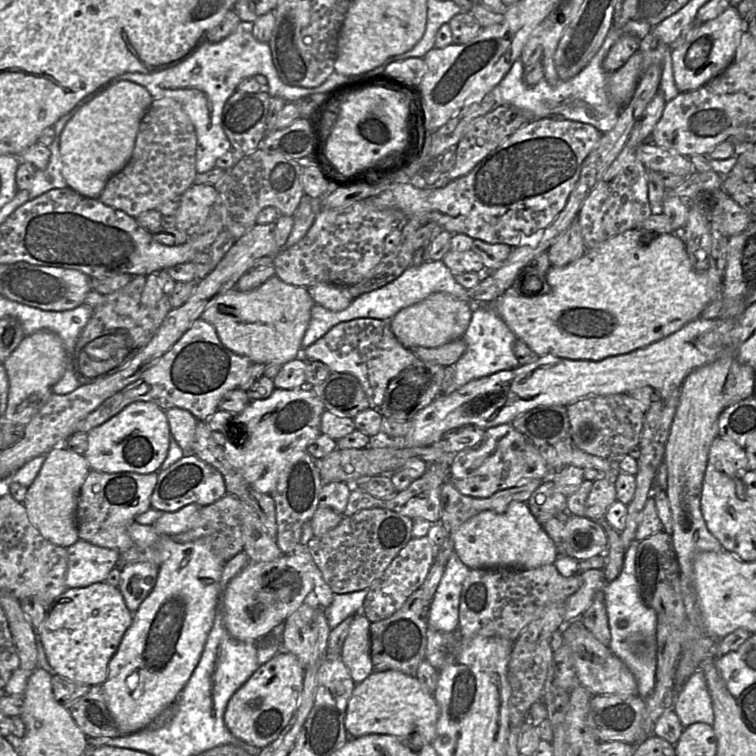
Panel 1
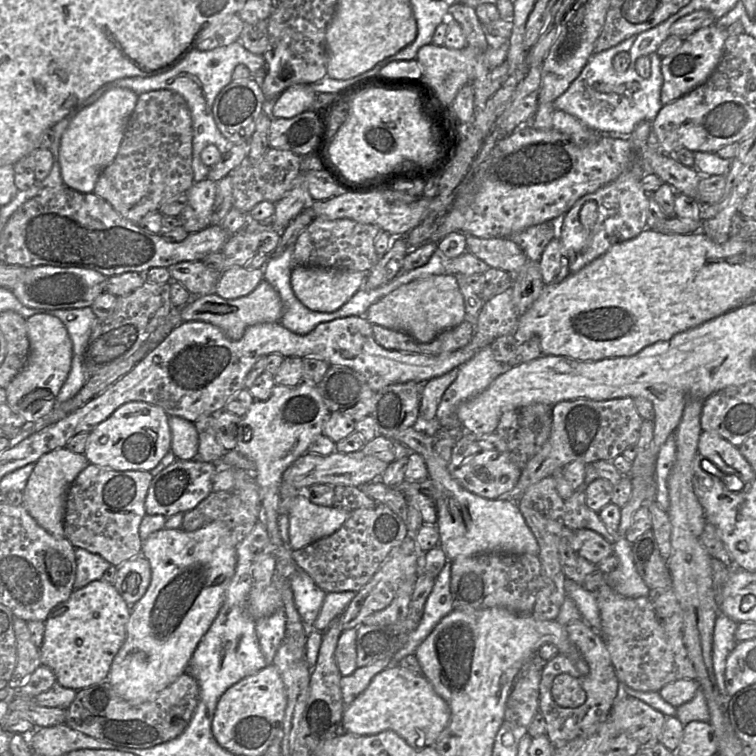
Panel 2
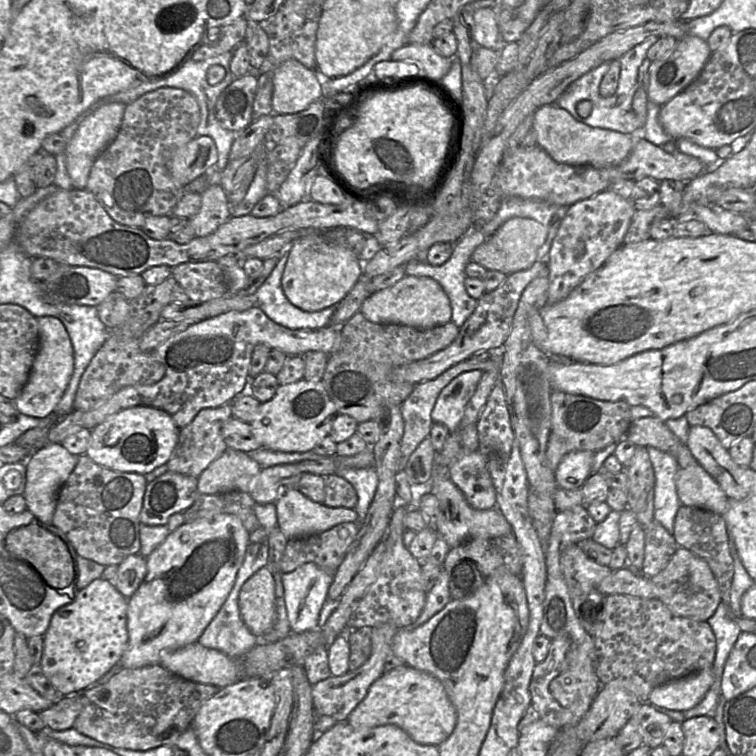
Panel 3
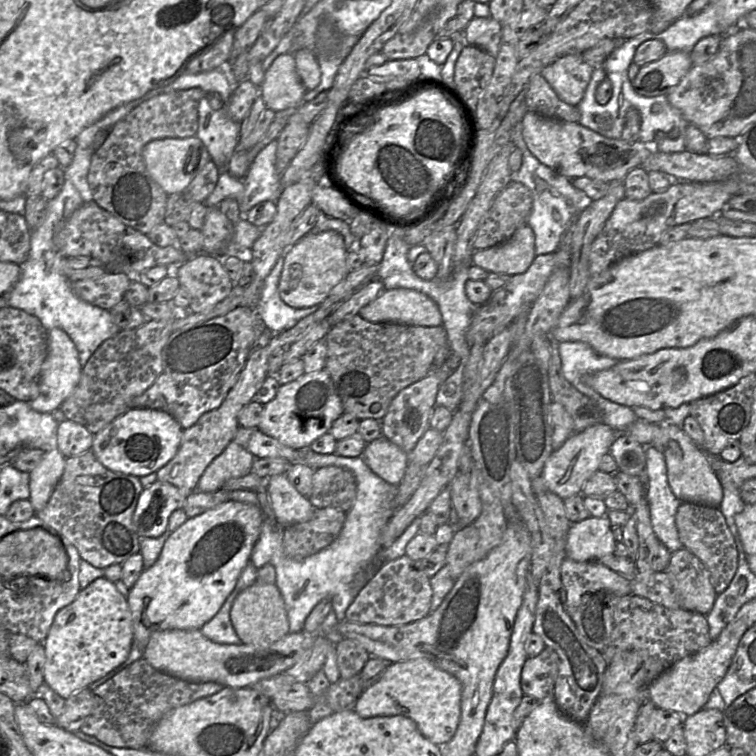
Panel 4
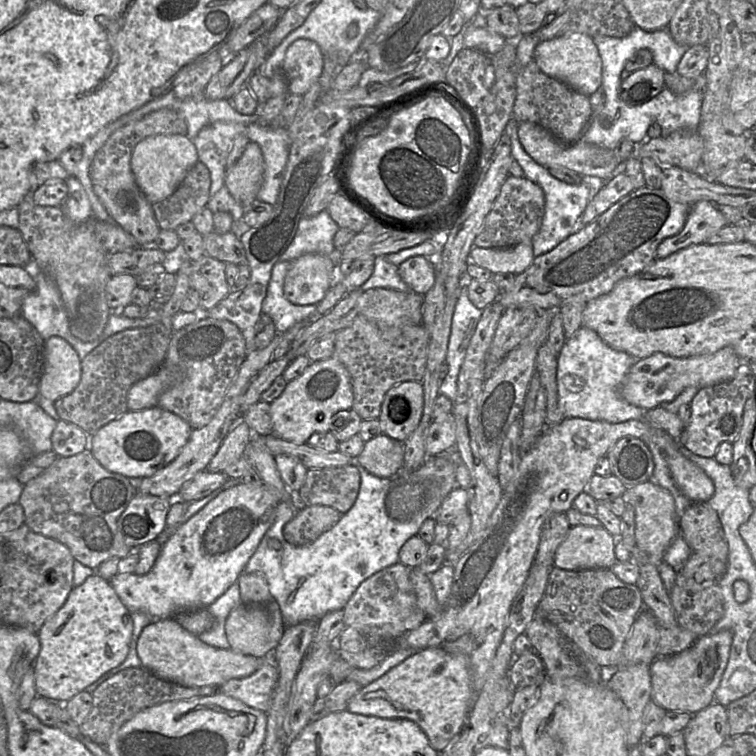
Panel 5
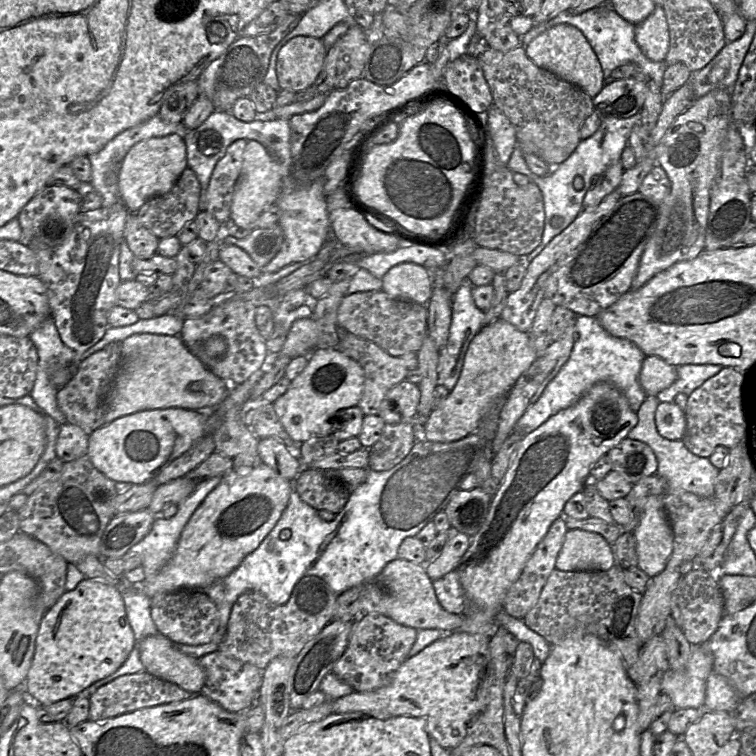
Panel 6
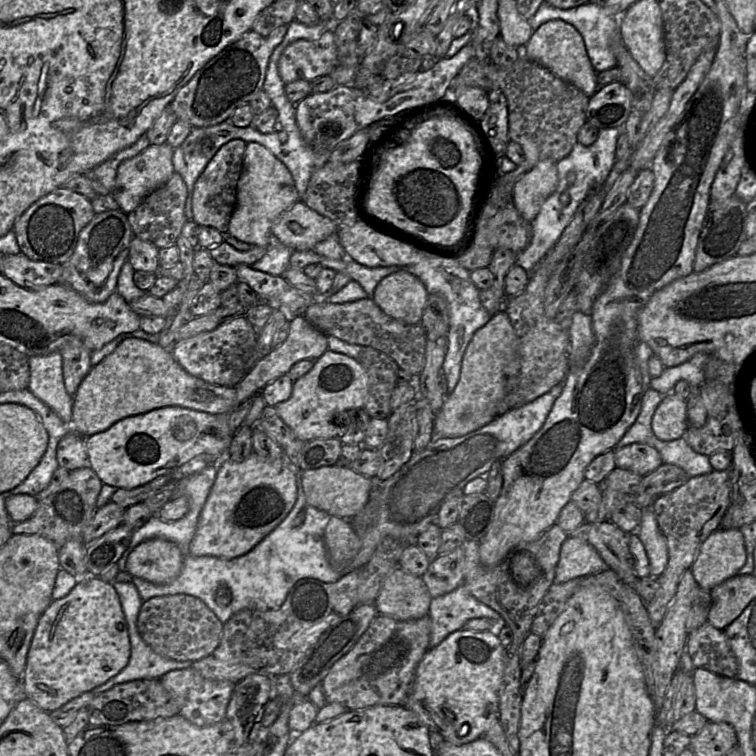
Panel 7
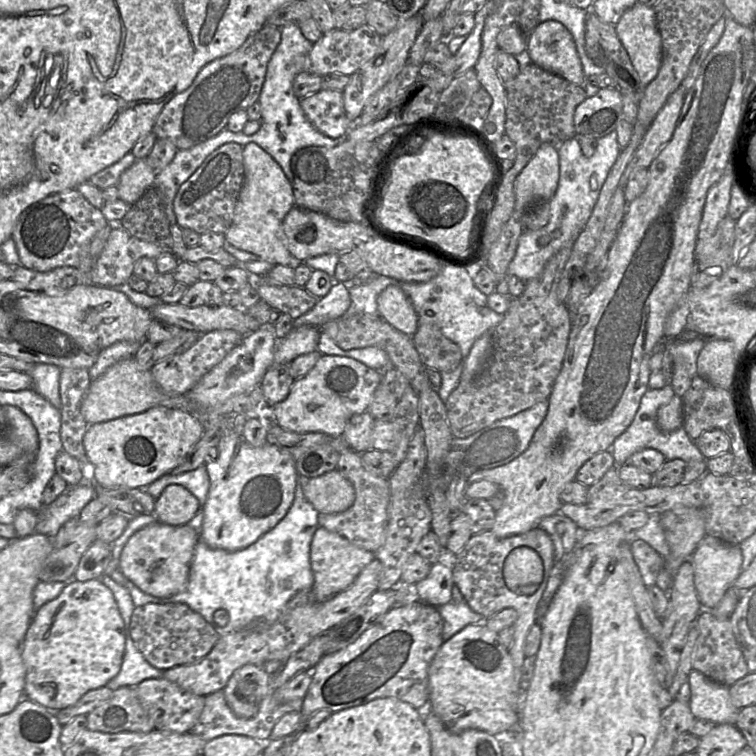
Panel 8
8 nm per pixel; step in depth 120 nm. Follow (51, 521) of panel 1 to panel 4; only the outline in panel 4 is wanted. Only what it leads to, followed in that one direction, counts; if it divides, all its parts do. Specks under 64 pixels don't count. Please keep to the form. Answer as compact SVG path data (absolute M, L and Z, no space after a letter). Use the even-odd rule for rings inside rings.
M56 448L45 450L38 465L29 473L28 500L35 513L47 505L63 474L65 459Z

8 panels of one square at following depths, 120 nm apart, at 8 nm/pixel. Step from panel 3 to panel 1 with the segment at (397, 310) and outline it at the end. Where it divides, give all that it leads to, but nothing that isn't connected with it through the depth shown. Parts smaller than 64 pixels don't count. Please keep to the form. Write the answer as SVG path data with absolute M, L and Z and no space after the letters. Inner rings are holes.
M435 292L424 300L401 309L389 320L389 324L404 347L437 348L464 336L473 310L474 306L470 301L458 299L446 292Z

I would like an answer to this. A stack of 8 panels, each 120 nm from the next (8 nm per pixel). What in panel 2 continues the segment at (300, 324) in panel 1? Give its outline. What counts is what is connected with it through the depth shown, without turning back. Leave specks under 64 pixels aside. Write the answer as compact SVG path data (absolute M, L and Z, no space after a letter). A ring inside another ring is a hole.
M266 280L248 295L236 299L224 299L216 293L192 299L180 308L182 322L202 321L210 323L223 331L227 338L237 341L245 330L252 325L280 322L283 314L283 303L277 290Z

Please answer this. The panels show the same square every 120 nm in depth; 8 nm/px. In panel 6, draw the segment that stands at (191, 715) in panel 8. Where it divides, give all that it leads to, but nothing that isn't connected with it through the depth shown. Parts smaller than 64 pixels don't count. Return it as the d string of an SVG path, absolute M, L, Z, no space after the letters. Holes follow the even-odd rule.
M219 651L199 658L199 664L205 672L205 683L201 694L216 702L225 710L238 712L251 708L258 702L264 670Z

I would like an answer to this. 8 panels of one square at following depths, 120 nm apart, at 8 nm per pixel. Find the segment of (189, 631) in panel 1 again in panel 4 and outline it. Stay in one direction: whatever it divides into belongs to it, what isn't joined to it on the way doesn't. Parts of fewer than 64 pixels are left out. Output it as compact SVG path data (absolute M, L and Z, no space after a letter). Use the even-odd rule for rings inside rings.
M230 500L188 518L171 532L156 562L144 569L133 587L125 591L132 616L133 643L143 650L154 632L172 629L200 630L211 620L234 589L242 570L250 562L252 549L264 520L258 505Z

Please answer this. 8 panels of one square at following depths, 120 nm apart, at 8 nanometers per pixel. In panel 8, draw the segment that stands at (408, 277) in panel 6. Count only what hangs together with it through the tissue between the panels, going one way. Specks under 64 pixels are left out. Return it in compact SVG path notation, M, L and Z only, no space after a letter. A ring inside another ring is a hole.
M387 286L377 297L379 316L399 331L412 336L418 328L418 315L404 291Z

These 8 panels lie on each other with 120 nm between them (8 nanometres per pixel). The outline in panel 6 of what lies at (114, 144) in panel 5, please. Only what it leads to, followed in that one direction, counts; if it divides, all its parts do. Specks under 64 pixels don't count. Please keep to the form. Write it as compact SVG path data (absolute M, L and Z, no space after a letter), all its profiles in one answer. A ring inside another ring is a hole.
M128 213L124 238L134 257L148 259L157 253L159 239L142 226L135 213Z

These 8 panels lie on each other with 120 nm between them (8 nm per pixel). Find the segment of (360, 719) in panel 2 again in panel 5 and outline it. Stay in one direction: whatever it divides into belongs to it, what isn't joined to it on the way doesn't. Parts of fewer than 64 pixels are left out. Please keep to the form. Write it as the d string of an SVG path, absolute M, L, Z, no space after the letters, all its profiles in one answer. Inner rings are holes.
M430 647L414 652L377 680L361 687L346 709L366 716L412 720L441 753L464 728L475 697L468 658Z

